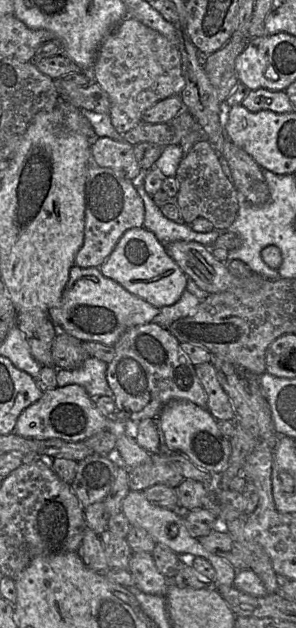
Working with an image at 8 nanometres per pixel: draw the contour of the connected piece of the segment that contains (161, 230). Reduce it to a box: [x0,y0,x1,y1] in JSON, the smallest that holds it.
[136,184,221,247]

